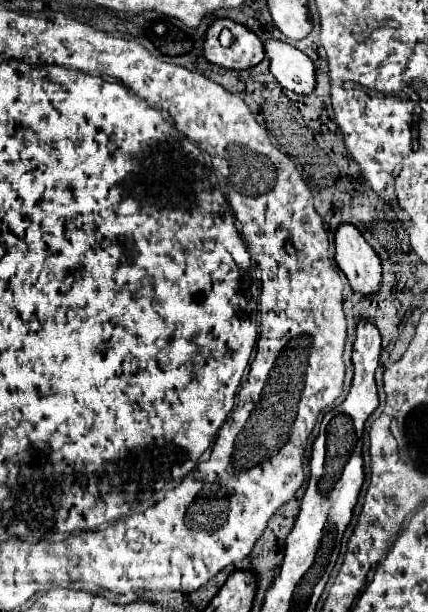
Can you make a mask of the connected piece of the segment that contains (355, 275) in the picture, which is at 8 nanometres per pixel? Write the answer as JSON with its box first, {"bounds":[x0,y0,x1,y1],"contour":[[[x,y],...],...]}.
{"bounds":[335,223,381,295],"contour":[[[341,223],[335,231],[335,261],[347,275],[353,291],[371,295],[381,281],[381,263],[377,253],[351,223]]]}

